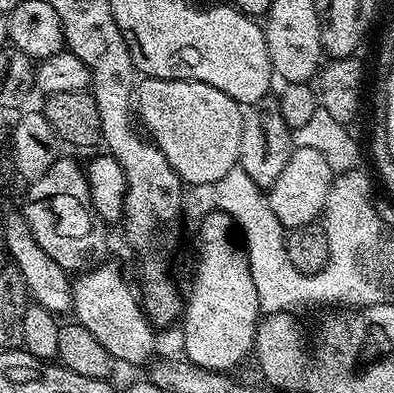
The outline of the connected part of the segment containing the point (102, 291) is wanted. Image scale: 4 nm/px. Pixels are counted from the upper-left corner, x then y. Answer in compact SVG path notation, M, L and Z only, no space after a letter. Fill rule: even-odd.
M111 264L97 265L93 269L80 272L72 280L71 307L74 320L83 325L85 331L90 331L116 362L123 364L124 361L127 365L146 366L156 356L154 355L156 330L143 314L143 307L136 290L132 286L131 289L127 286L122 271Z

